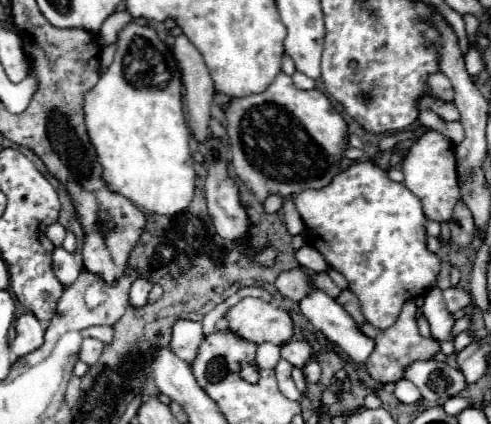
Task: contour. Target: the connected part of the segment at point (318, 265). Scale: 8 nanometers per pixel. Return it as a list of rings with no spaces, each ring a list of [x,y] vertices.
[[[307,244],[295,252],[295,258],[303,268],[307,268],[311,272],[325,272],[329,268],[325,258],[313,246],[307,246]]]

